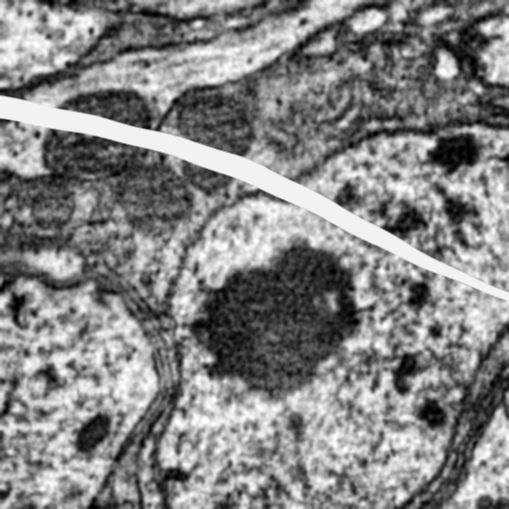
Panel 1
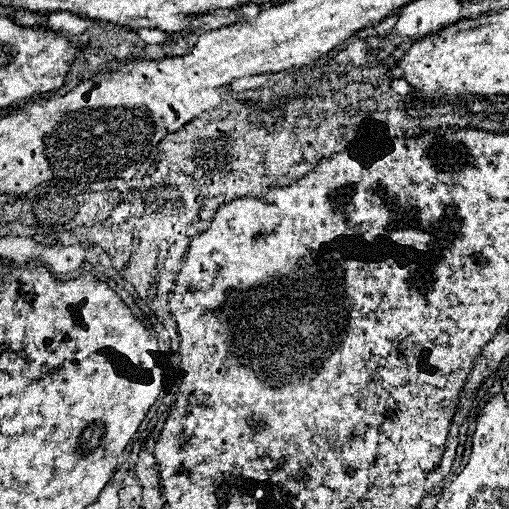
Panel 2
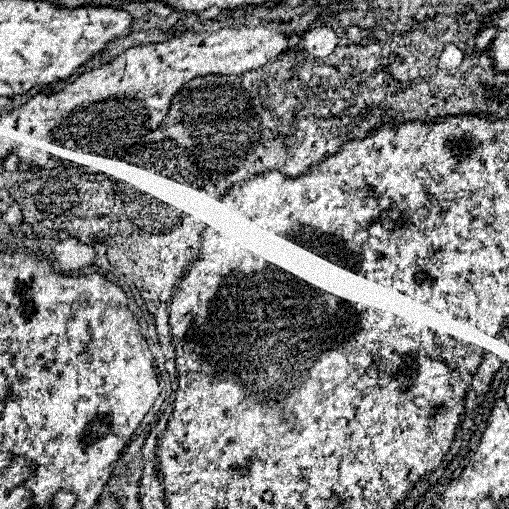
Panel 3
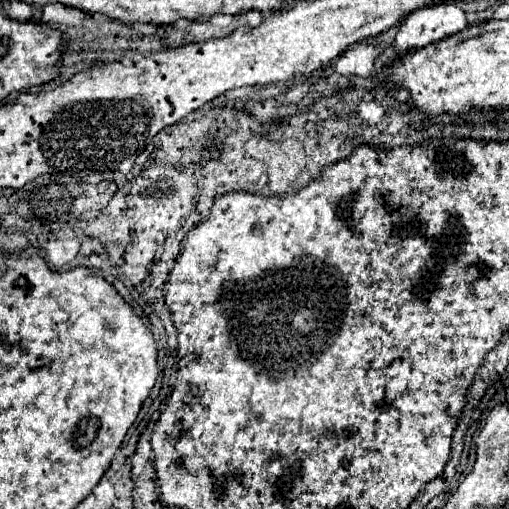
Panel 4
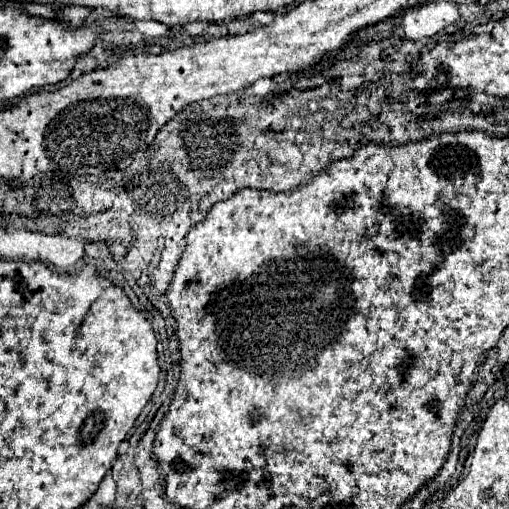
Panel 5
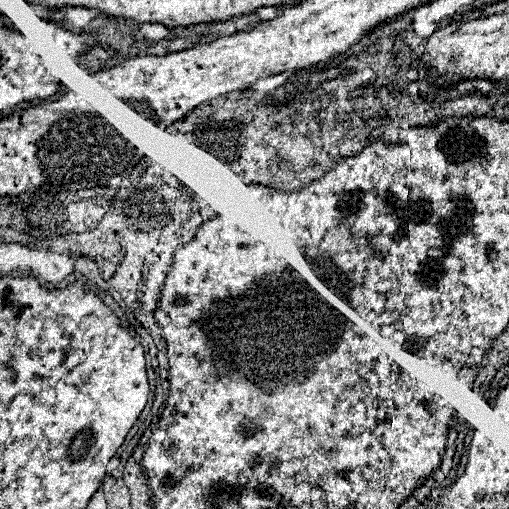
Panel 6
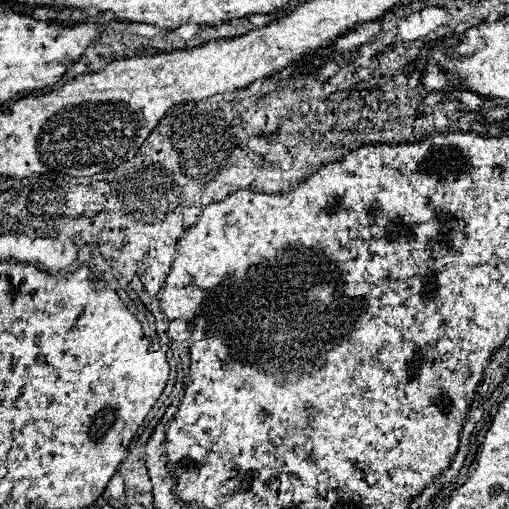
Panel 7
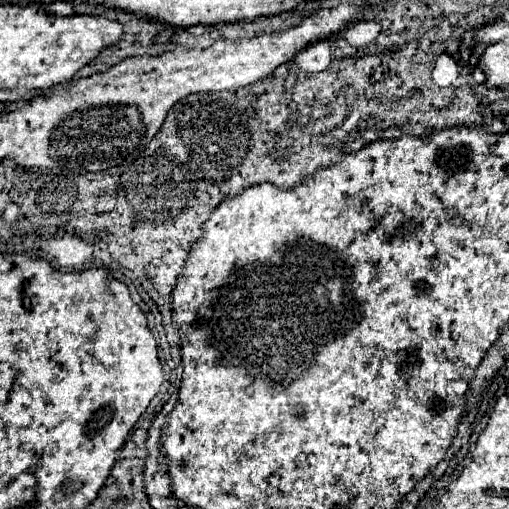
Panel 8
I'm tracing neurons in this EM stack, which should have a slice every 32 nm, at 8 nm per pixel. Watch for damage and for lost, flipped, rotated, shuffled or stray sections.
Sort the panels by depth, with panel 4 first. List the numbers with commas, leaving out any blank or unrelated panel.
4, 2, 6, 5, 7, 1, 8, 3

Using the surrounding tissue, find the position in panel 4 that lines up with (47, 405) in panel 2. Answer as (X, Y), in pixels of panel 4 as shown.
(44, 397)

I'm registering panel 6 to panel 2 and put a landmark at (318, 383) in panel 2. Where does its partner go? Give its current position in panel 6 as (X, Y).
(312, 385)

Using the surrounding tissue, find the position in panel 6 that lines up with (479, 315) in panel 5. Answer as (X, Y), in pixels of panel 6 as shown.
(488, 299)

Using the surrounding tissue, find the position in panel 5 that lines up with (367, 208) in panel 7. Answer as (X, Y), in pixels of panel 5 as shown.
(376, 206)

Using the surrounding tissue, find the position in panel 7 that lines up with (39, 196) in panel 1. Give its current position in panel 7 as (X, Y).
(32, 191)

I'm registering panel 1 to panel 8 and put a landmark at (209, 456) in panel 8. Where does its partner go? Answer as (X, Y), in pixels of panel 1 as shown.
(206, 467)

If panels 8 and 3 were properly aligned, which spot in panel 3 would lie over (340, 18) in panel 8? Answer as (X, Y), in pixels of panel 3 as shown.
(347, 3)

